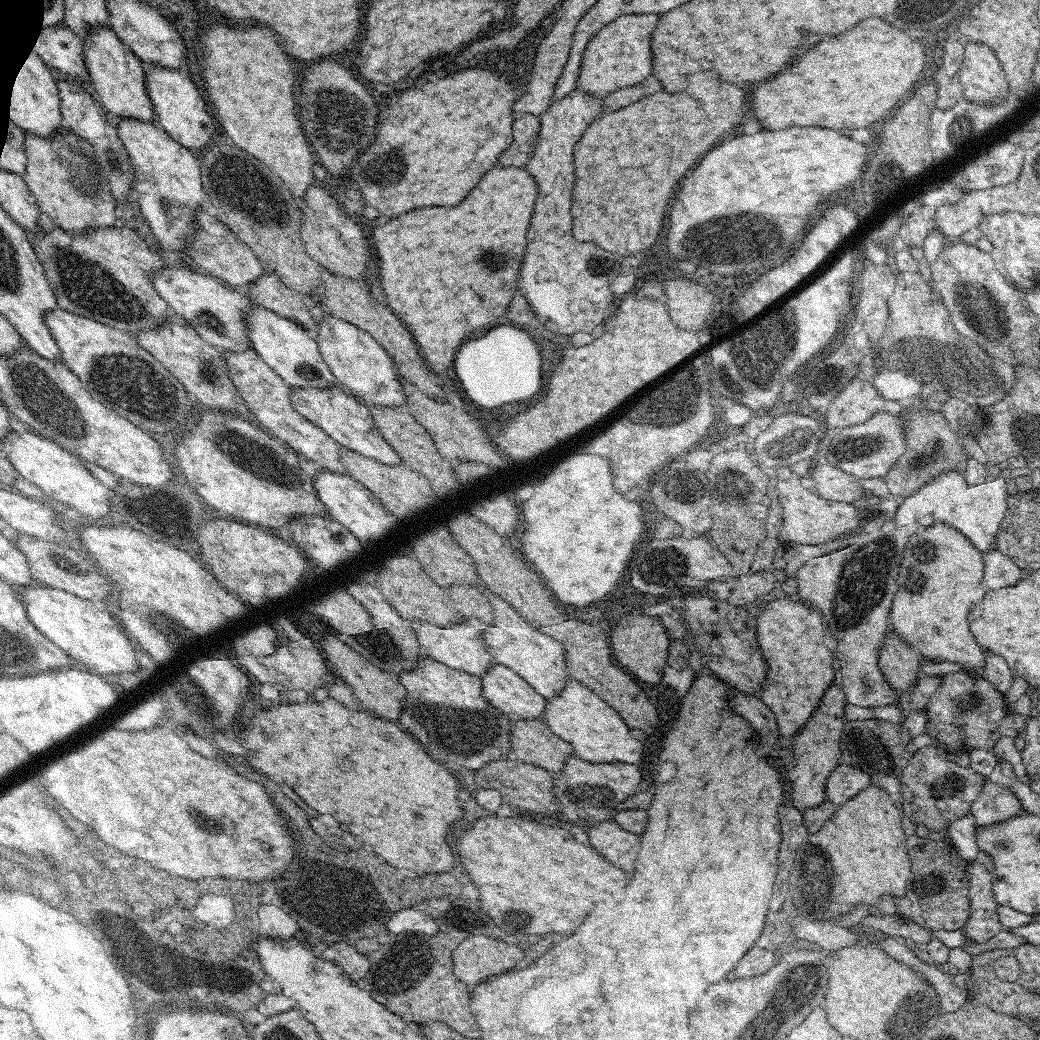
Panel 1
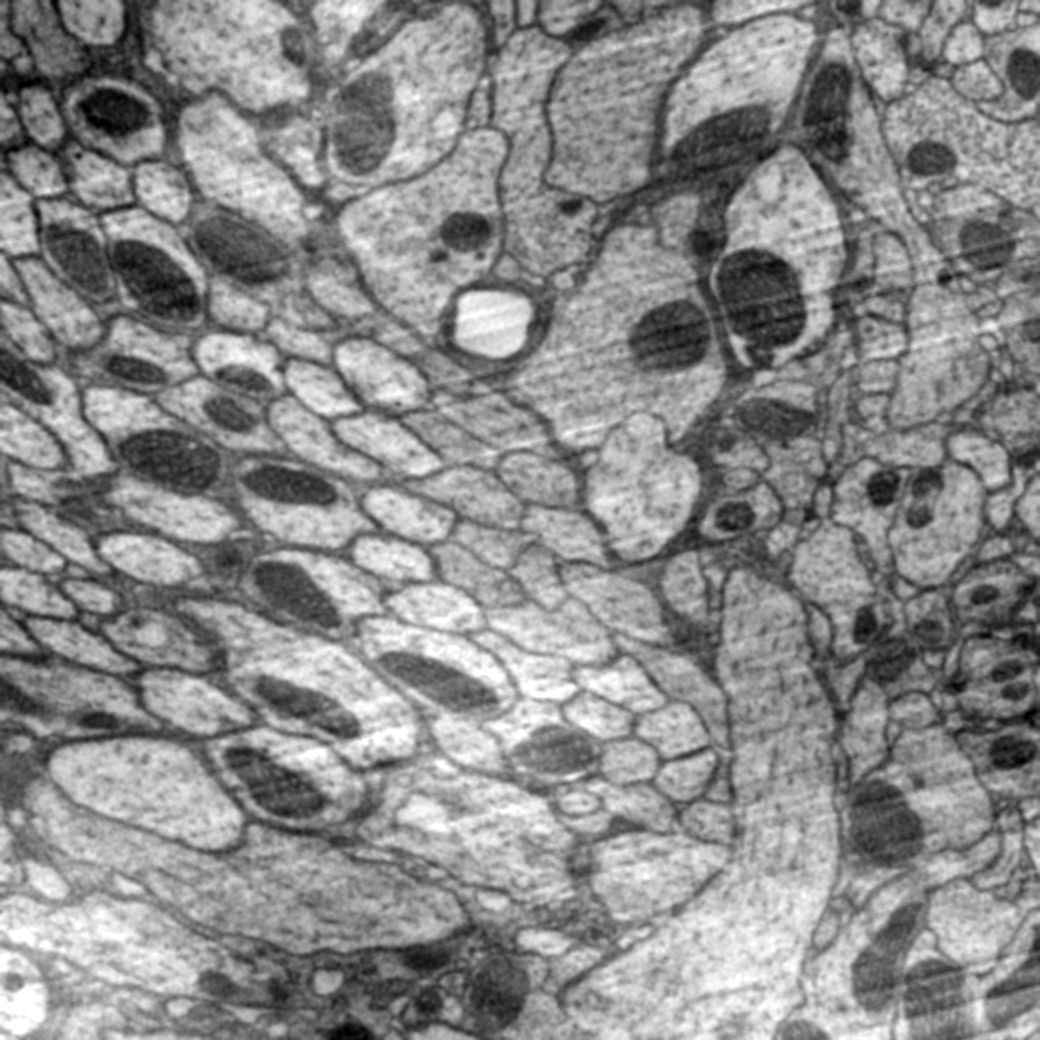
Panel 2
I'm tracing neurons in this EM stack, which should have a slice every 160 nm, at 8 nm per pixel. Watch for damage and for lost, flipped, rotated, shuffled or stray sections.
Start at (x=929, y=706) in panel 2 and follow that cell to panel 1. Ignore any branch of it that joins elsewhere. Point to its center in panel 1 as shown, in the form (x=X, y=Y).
(x=846, y=782)

